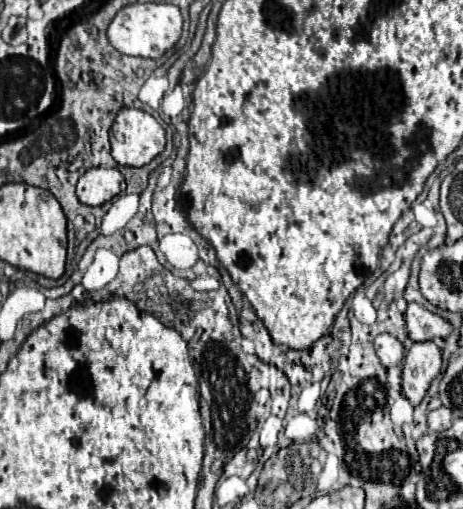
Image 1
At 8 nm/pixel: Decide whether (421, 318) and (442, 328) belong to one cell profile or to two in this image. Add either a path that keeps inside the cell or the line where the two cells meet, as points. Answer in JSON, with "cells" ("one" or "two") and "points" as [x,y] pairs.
{"cells":"one","points":[[432,321]]}

